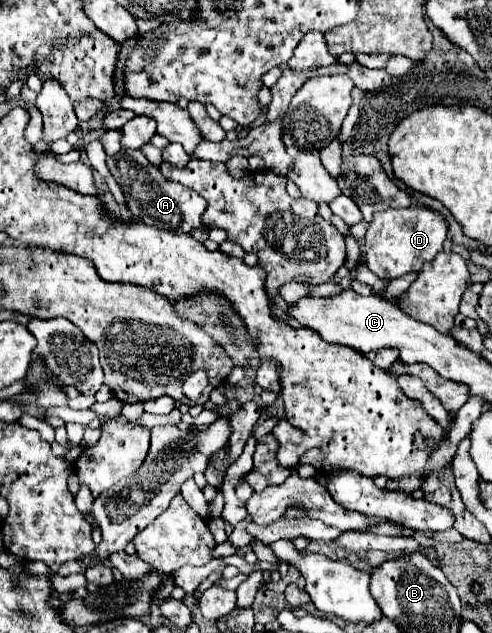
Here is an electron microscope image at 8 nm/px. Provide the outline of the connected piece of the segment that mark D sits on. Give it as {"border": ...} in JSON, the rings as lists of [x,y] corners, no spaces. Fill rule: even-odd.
{"border":[[[407,207],[407,209],[387,209],[375,213],[365,233],[367,243],[367,267],[379,279],[391,281],[407,273],[417,273],[425,261],[431,261],[441,249],[447,237],[447,223],[437,211],[429,207]]]}

